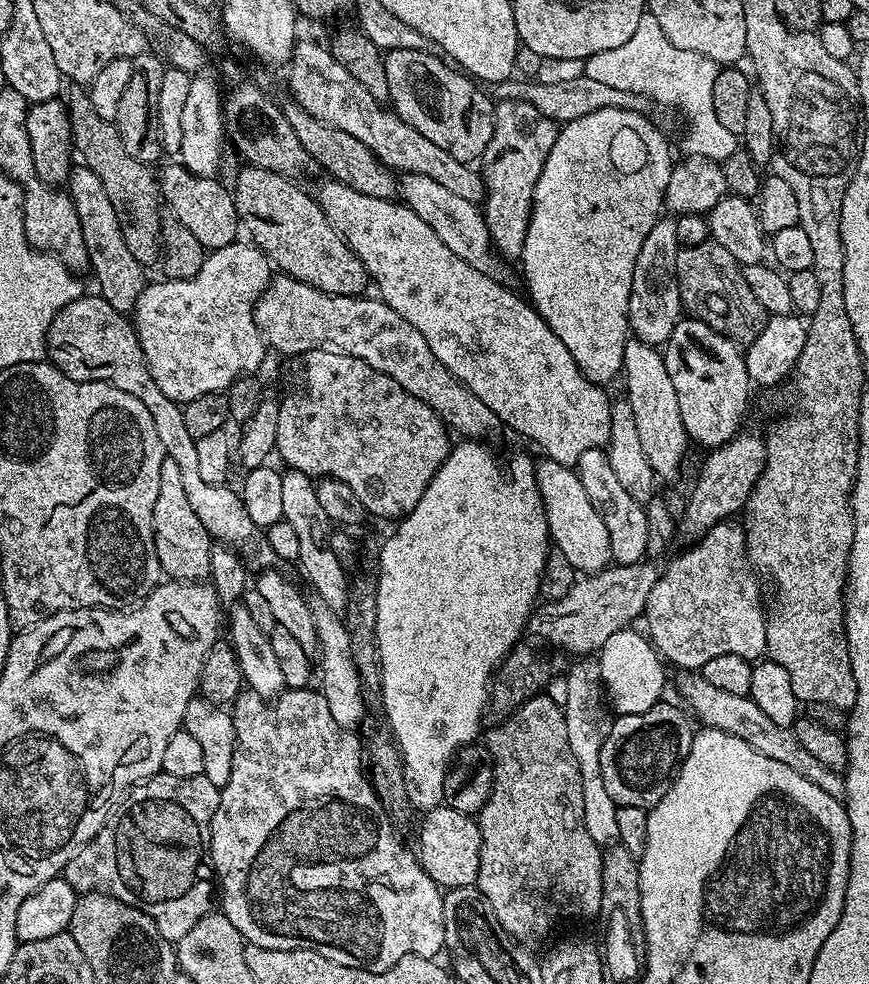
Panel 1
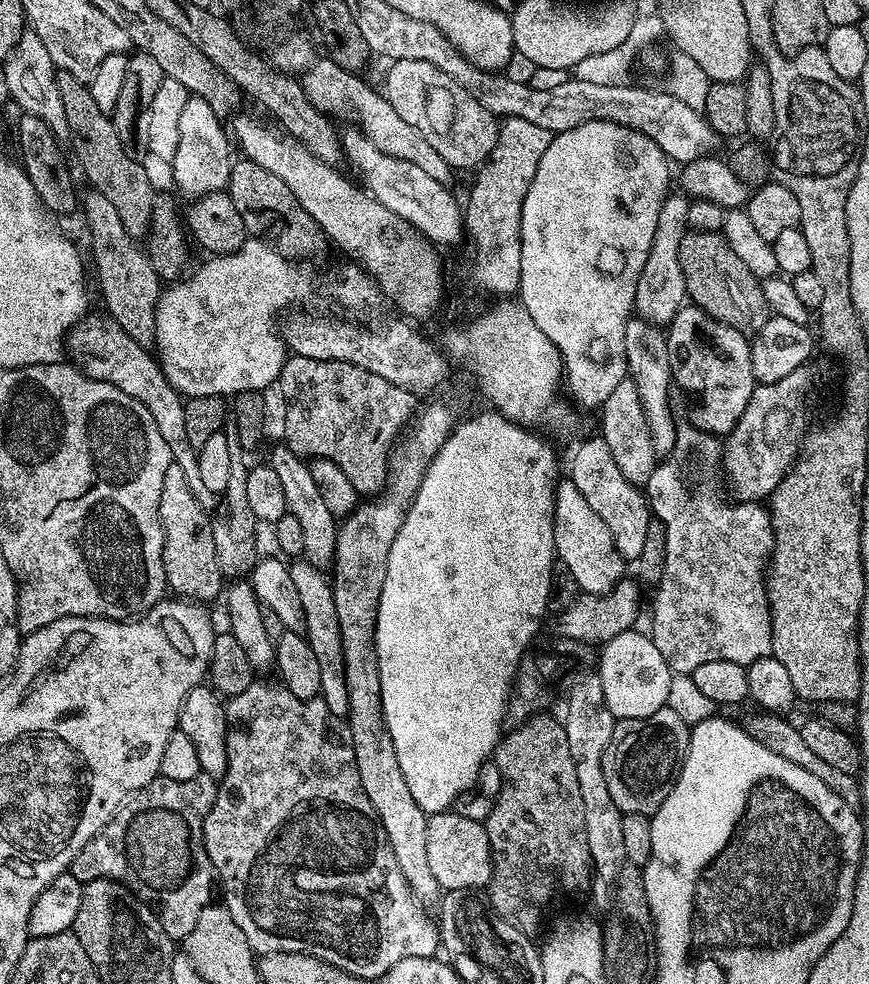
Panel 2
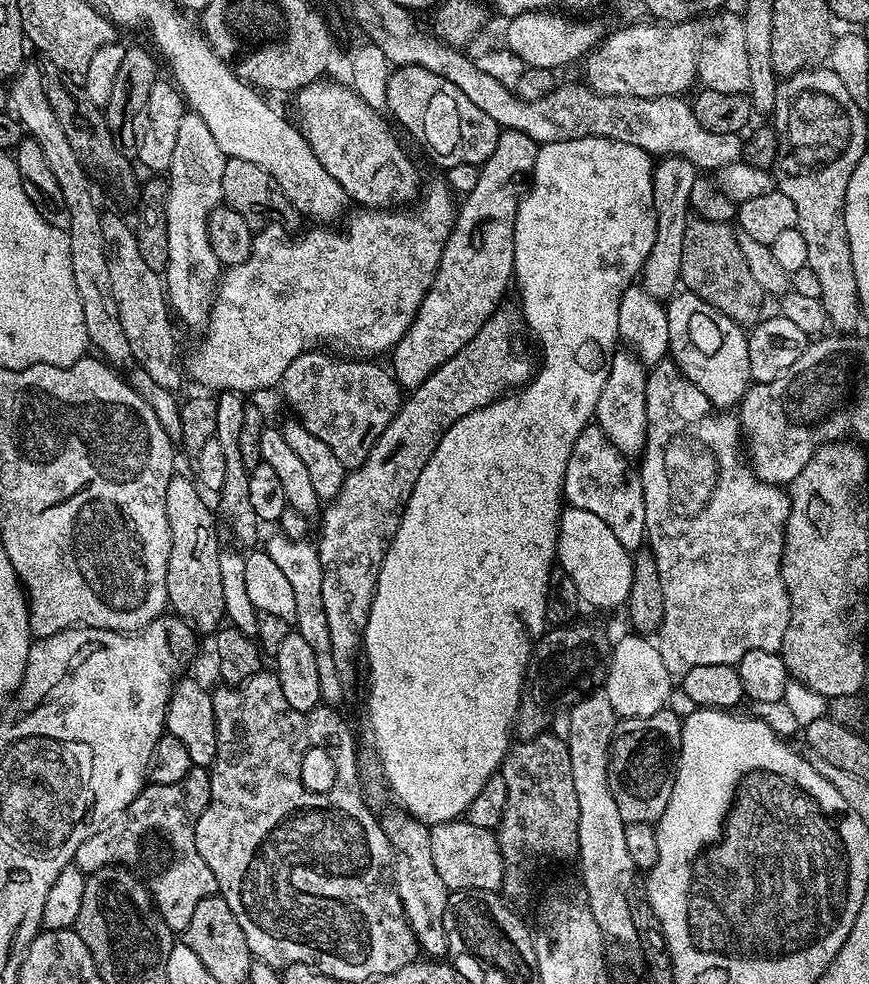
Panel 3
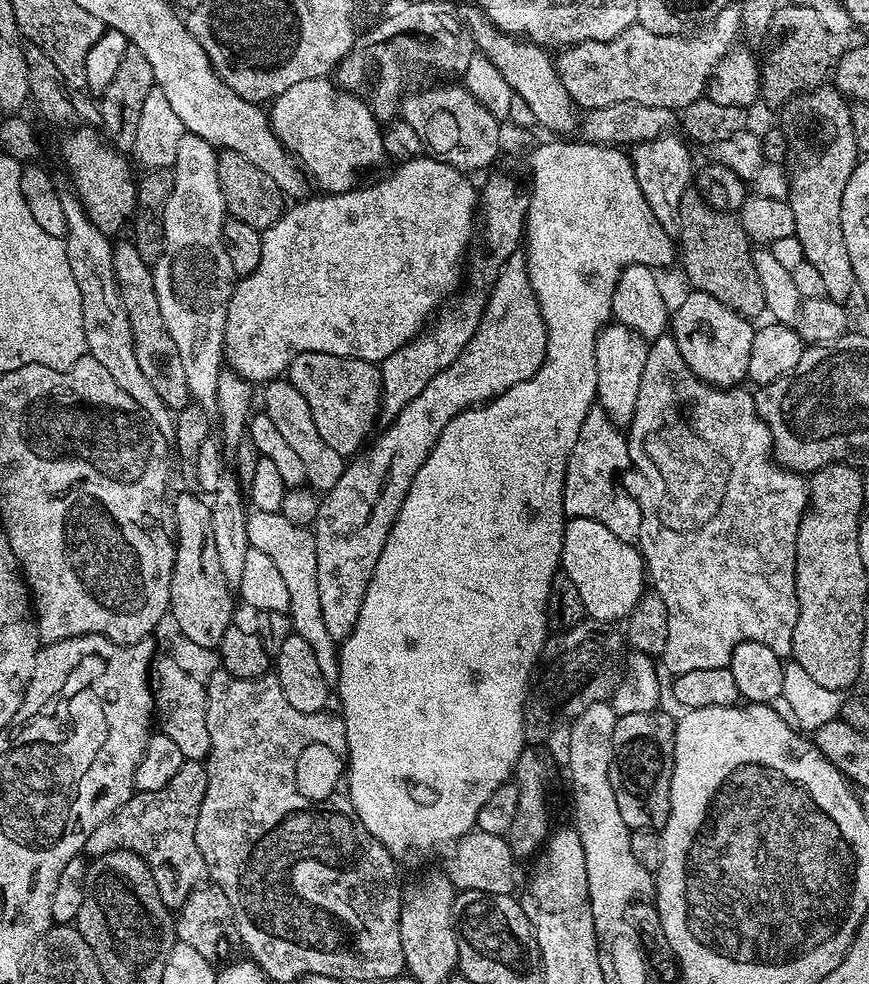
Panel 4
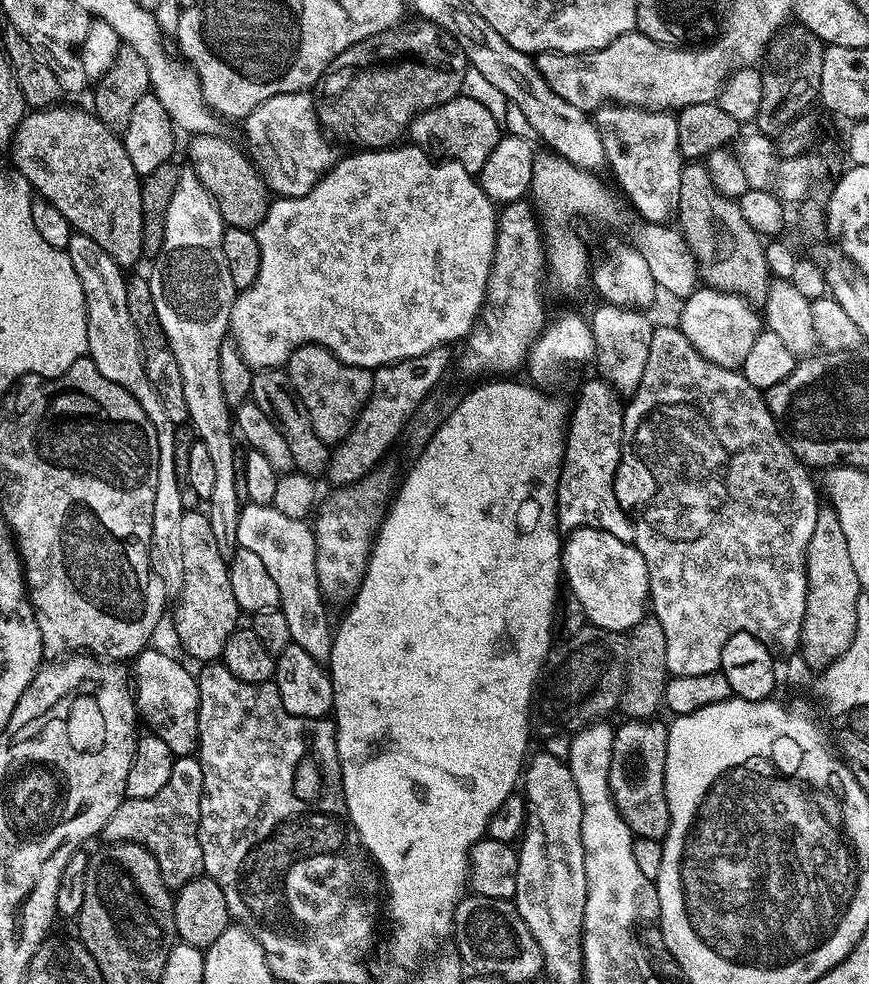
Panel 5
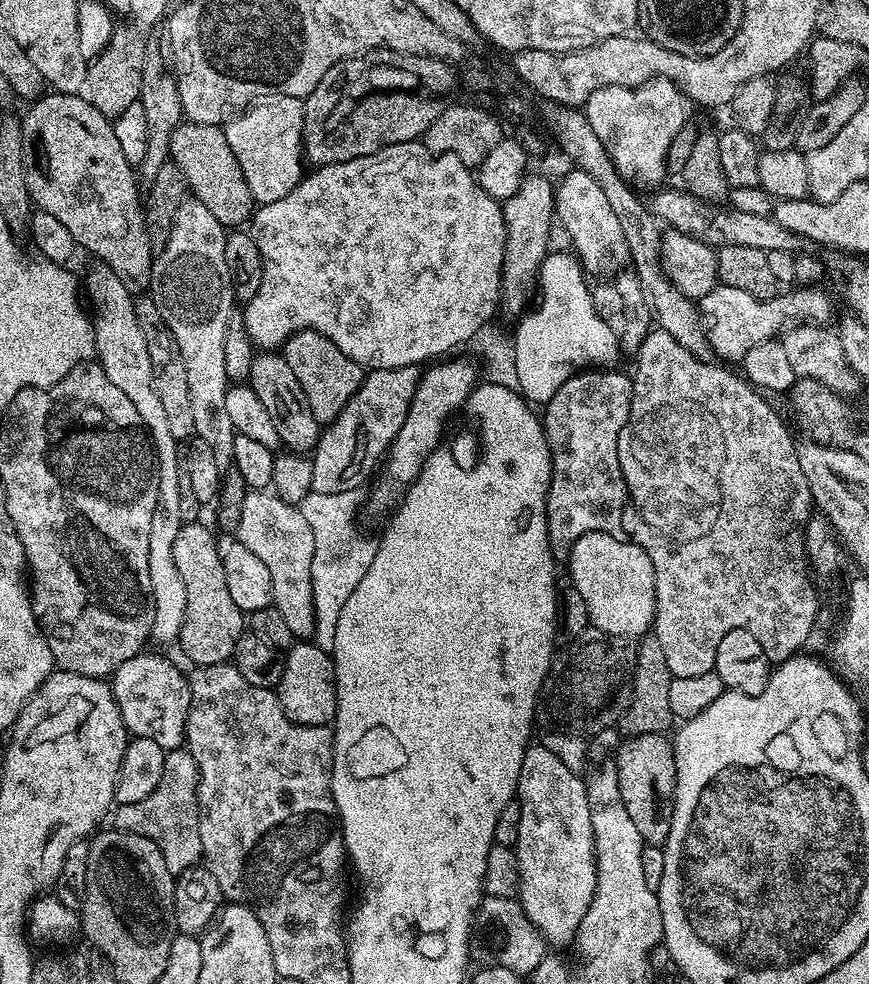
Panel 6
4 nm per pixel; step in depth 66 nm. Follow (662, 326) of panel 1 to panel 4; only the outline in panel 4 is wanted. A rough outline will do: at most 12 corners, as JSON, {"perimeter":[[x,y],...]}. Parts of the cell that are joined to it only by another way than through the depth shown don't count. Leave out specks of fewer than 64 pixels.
{"perimeter":[[672,135],[635,145],[638,186],[679,237],[694,184],[689,145]]}

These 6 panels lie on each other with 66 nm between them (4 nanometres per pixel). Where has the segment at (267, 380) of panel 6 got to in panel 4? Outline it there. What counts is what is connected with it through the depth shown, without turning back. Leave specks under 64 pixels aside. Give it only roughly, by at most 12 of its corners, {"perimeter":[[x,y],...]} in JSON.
{"perimeter":[[287,379],[264,387],[264,411],[318,494],[346,467]]}

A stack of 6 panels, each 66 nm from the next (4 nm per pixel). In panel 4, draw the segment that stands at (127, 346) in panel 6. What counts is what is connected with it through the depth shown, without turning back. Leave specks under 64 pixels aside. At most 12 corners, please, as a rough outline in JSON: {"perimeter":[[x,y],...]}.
{"perimeter":[[61,195],[66,258],[87,355],[165,440],[176,417],[138,367],[113,243],[78,196]]}

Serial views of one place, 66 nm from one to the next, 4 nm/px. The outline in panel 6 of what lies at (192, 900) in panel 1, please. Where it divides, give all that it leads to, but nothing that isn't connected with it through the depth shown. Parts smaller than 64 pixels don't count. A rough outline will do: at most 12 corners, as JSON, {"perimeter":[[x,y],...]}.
{"perimeter":[[187,747],[164,753],[142,802],[117,829],[150,838],[174,874],[201,863],[200,771]]}

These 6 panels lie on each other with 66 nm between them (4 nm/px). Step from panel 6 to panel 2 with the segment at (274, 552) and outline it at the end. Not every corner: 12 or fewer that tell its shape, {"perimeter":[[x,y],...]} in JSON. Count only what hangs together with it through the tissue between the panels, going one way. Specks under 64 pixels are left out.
{"perimeter":[[306,559],[288,564],[303,636],[322,666],[319,699],[348,715],[332,581]]}

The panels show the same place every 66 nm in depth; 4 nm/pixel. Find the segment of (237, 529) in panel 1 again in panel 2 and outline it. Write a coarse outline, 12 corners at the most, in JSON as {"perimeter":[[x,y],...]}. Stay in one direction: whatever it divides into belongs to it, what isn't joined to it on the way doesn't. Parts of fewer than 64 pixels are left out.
{"perimeter":[[106,316],[67,333],[71,363],[150,410],[205,510],[185,401],[153,353]]}

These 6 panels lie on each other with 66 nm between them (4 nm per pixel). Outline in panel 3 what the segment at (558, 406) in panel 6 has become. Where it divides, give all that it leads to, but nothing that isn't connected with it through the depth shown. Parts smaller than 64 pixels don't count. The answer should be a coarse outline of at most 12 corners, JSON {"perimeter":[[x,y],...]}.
{"perimeter":[[599,426],[566,462],[564,500],[624,548],[648,534],[640,473]]}

